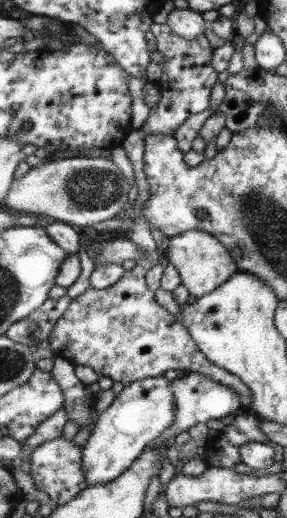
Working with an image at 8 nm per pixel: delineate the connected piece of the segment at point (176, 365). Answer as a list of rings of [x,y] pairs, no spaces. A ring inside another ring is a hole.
[[[133,129],[122,147],[128,154],[130,163],[133,165],[134,176],[137,177],[138,186],[141,188],[141,195],[137,198],[134,206],[132,206],[132,218],[138,218],[138,223],[136,223],[132,234],[128,235],[128,238],[138,246],[141,246],[141,250],[145,252],[145,255],[140,257],[136,261],[135,267],[127,270],[116,284],[102,290],[90,286],[84,293],[74,298],[69,309],[56,323],[50,335],[48,341],[51,348],[57,353],[57,356],[66,358],[66,360],[73,362],[74,365],[90,366],[100,377],[110,376],[114,382],[120,382],[124,387],[130,386],[130,384],[138,380],[162,377],[167,370],[198,372],[198,374],[204,374],[204,376],[212,378],[218,384],[238,392],[244,406],[248,408],[252,402],[252,390],[238,376],[219,368],[205,356],[197,341],[189,334],[189,328],[186,328],[184,323],[177,321],[175,316],[157,301],[155,292],[147,283],[148,272],[158,263],[165,261],[165,256],[163,255],[163,246],[156,243],[156,240],[152,238],[152,229],[149,221],[141,216],[141,210],[149,199],[149,186],[145,173],[145,140],[143,133],[139,129]]]

